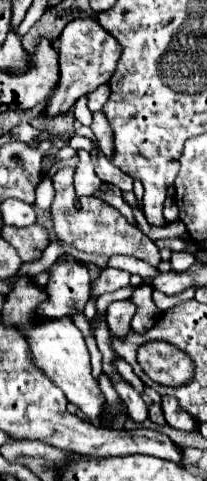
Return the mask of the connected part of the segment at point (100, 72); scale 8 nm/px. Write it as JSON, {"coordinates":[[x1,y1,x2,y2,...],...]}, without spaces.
{"coordinates":[[95,18,71,20,61,32,57,48,59,48,61,80,59,88,55,88,55,96,51,96,51,100,47,102,47,110,43,116,45,122,55,120,63,112,69,112,81,96,97,90,101,84,107,84,115,72,115,64,121,52,117,40,111,34,107,34,107,30]]}

